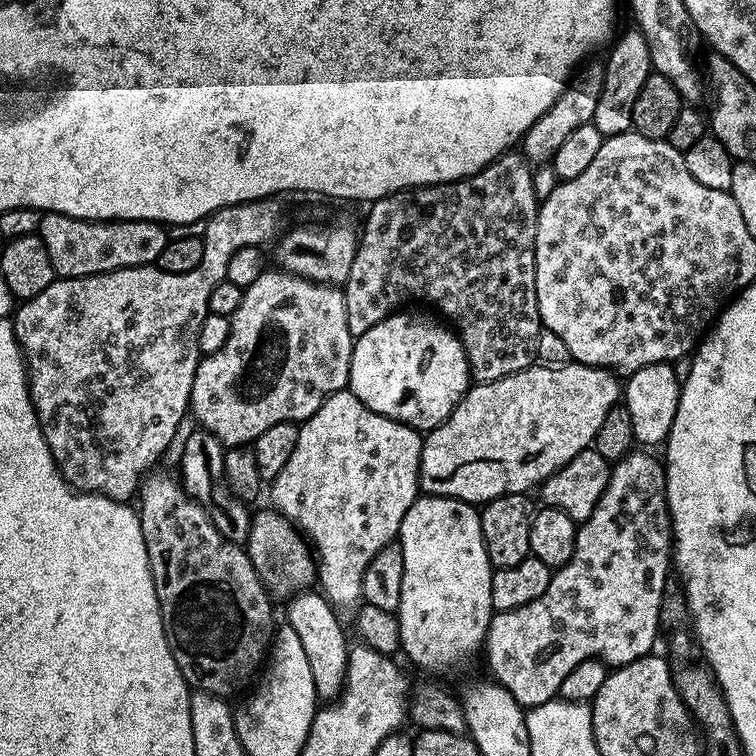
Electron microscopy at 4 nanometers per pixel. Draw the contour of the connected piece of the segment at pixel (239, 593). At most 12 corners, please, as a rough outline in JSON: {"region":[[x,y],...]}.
{"region":[[175,475],[140,525],[170,654],[231,697],[265,663],[270,593]]}

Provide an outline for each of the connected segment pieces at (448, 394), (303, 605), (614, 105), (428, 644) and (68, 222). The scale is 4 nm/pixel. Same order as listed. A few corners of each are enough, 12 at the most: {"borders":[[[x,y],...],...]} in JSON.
{"borders":[[[397,311],[355,337],[348,388],[431,430],[470,387],[459,335]],[[319,591],[287,601],[321,701],[344,691],[350,642]],[[622,33],[604,64],[590,121],[604,138],[633,131],[653,71],[647,35]],[[417,495],[400,523],[400,647],[436,672],[494,615],[480,513]],[[43,213],[60,278],[155,265],[154,220]]]}

